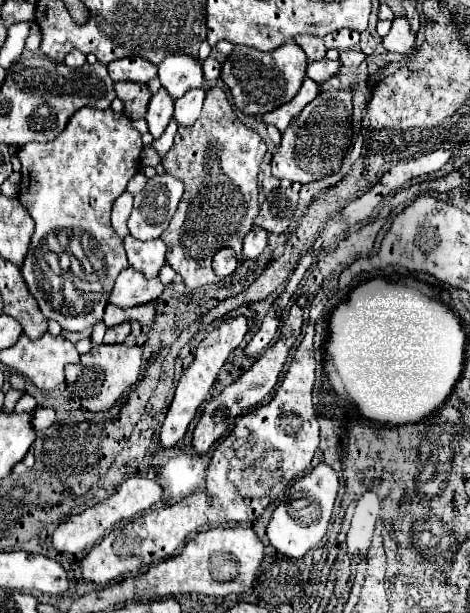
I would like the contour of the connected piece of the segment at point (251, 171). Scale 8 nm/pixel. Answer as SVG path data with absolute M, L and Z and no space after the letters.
M211 87L207 91L201 117L191 127L179 127L173 147L163 157L165 173L177 177L185 183L185 193L179 203L179 209L175 217L169 223L169 229L161 235L161 239L167 245L167 265L171 265L181 277L183 283L189 289L199 289L209 283L217 283L219 277L211 269L211 261L215 253L223 247L233 247L237 257L241 259L243 249L243 237L253 227L253 219L259 213L259 201L257 201L257 173L259 165L265 157L265 143L263 139L249 127L245 127L237 115L233 105L229 103L227 95L219 87Z

